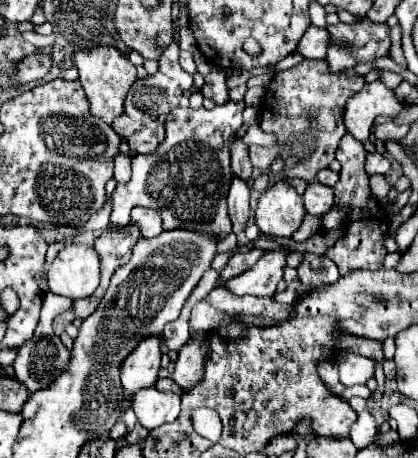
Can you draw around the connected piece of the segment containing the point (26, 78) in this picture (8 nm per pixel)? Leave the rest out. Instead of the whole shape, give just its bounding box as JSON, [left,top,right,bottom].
[16,54,52,84]

